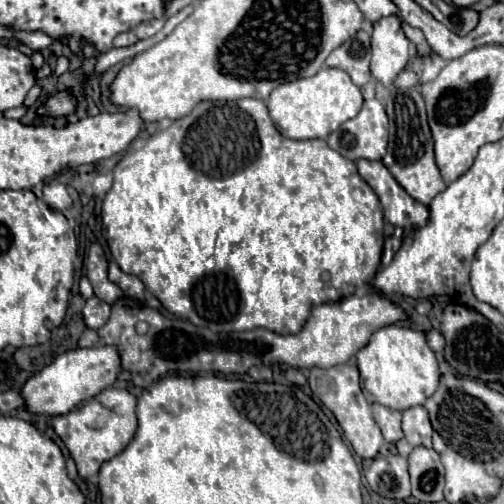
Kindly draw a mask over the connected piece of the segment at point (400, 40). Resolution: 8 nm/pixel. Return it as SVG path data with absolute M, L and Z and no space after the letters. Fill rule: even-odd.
M384 17L374 23L372 31L372 77L390 87L404 71L410 59L410 41L406 39L398 17Z

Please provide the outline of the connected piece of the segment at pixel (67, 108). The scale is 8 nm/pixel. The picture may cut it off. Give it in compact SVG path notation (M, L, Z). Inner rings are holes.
M66 91L66 93L58 93L54 97L50 97L40 109L38 113L42 117L62 117L62 115L68 115L76 109L76 103L72 99L72 95Z

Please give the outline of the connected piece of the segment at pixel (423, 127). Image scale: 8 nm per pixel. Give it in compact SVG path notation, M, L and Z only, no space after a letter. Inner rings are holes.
M392 87L380 93L380 101L384 103L388 119L390 119L390 143L388 143L388 153L384 155L382 163L388 167L394 179L406 189L406 193L412 199L428 205L440 191L444 191L446 183L442 181L440 171L434 163L434 145L432 145L432 135L426 121L424 99L414 89Z

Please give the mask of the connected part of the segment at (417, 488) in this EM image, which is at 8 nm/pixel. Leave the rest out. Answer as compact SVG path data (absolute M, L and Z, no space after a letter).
M416 447L408 457L412 495L418 501L436 503L444 499L444 467L440 455L428 447Z

